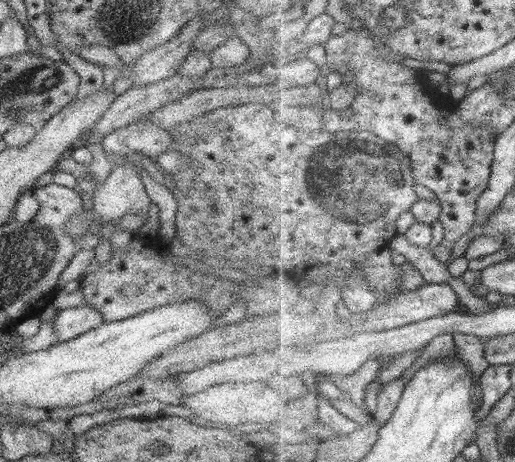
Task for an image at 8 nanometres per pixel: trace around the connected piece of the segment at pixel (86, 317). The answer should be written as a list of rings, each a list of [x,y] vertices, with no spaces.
[[[88,304],[84,307],[71,307],[58,311],[54,319],[55,335],[57,341],[64,342],[101,326],[101,313],[92,309]]]

